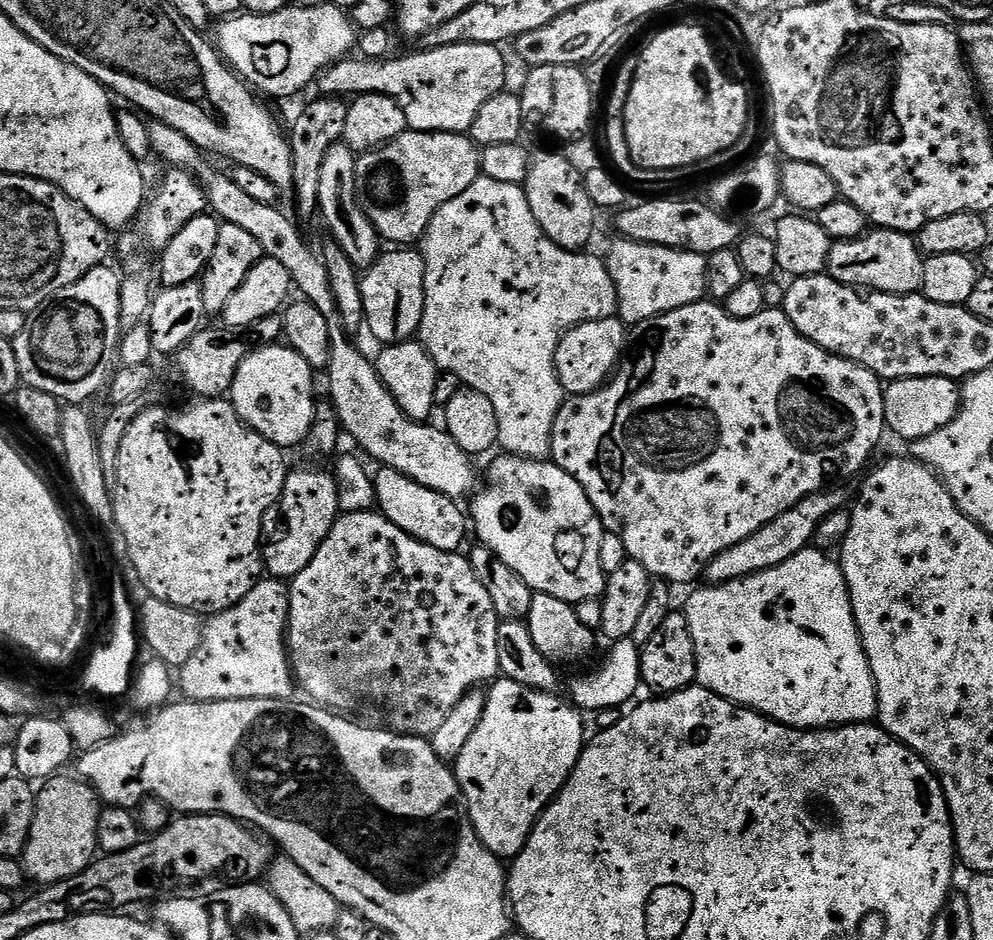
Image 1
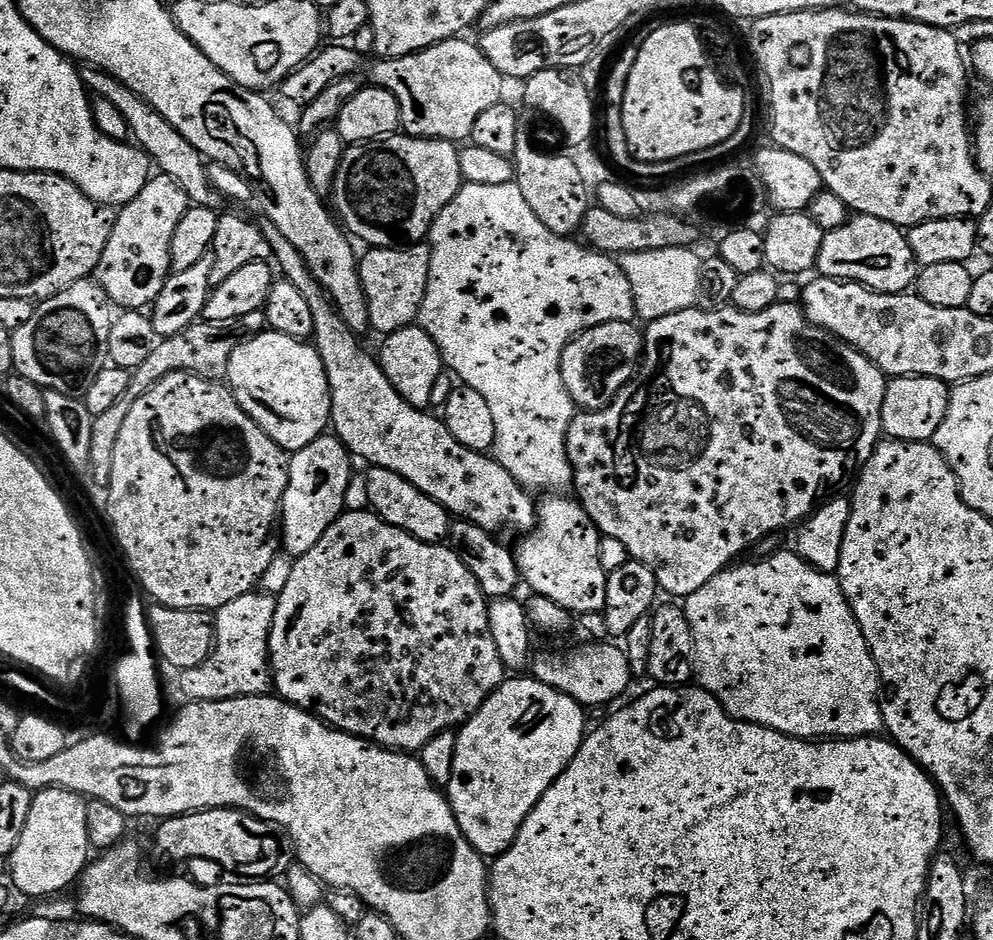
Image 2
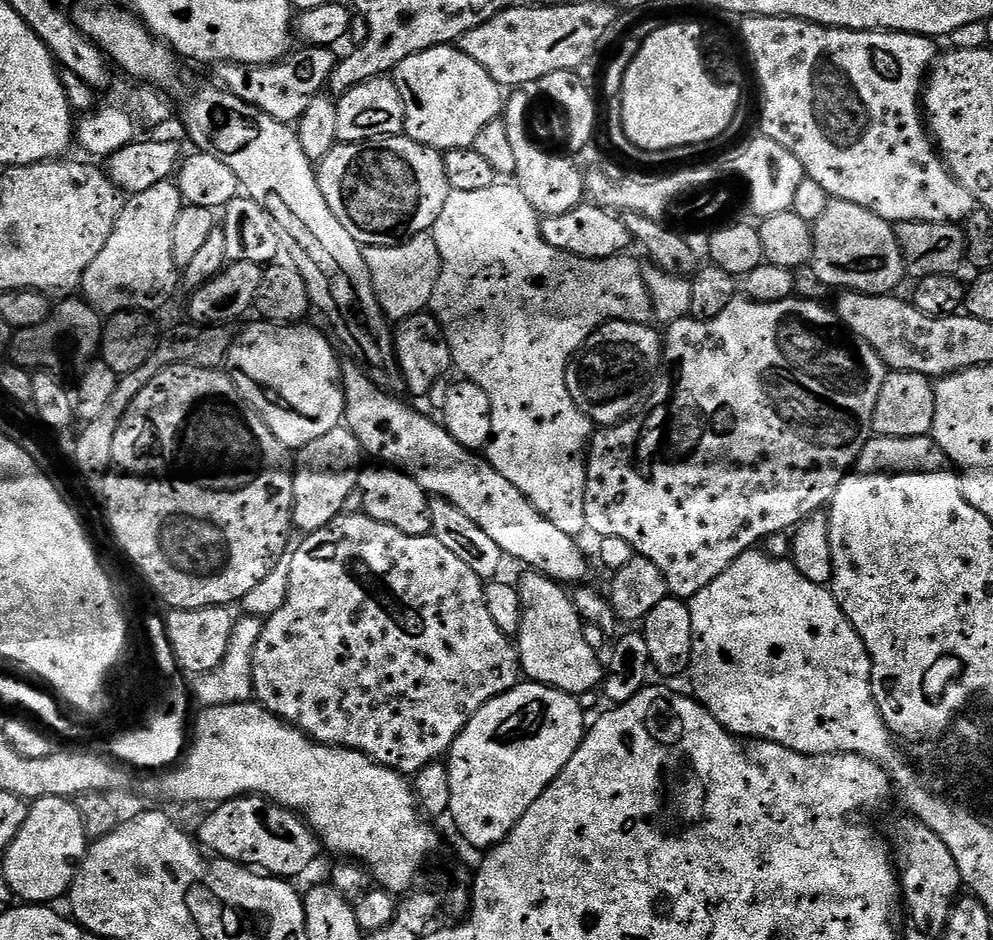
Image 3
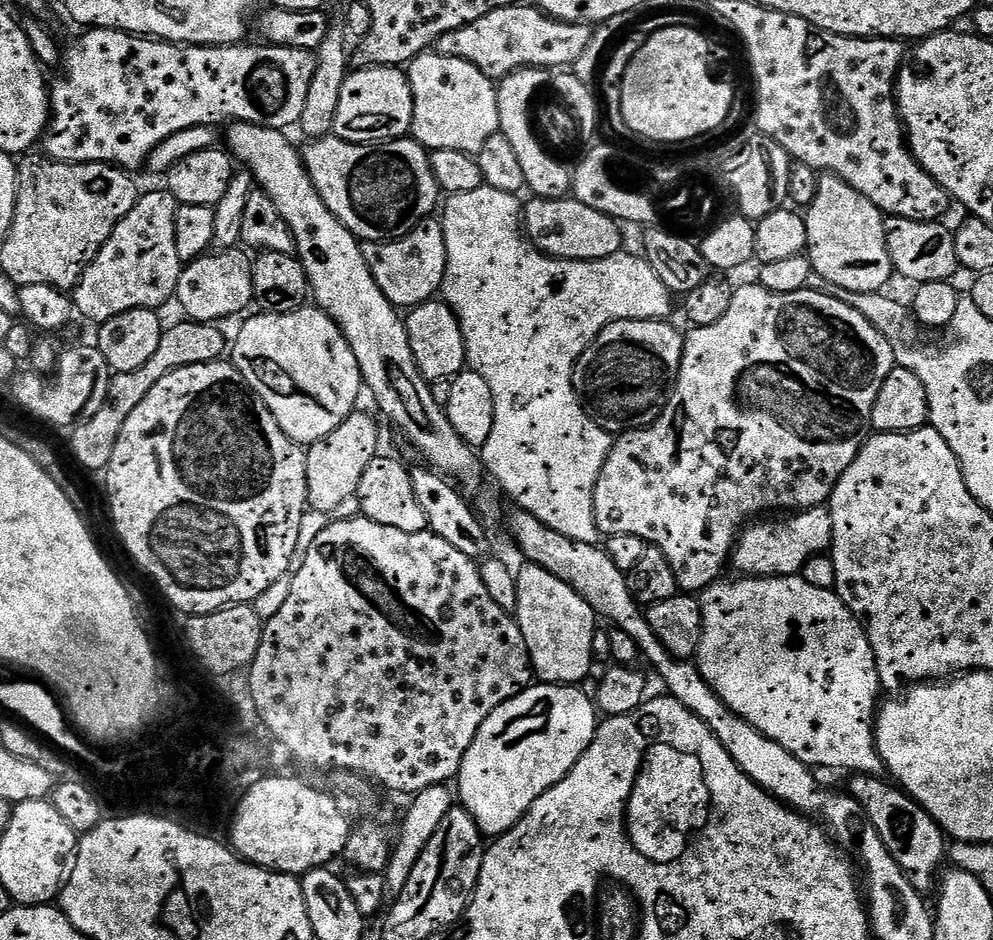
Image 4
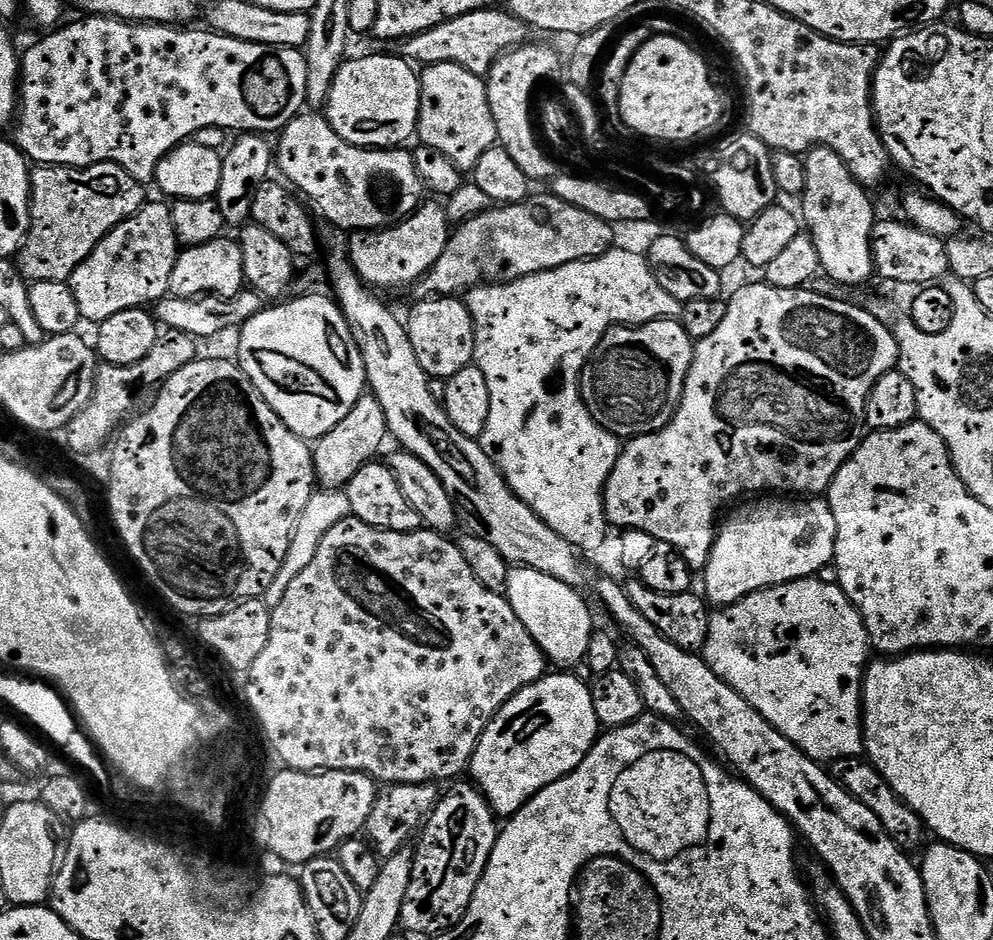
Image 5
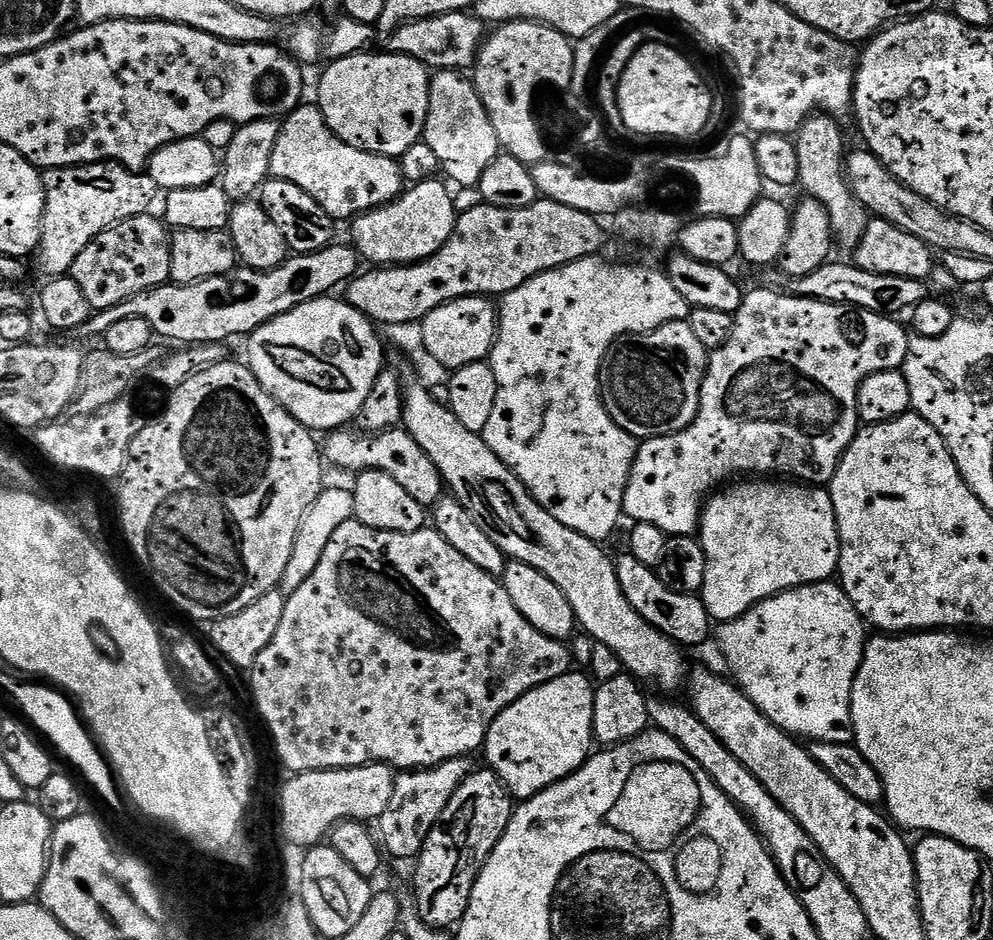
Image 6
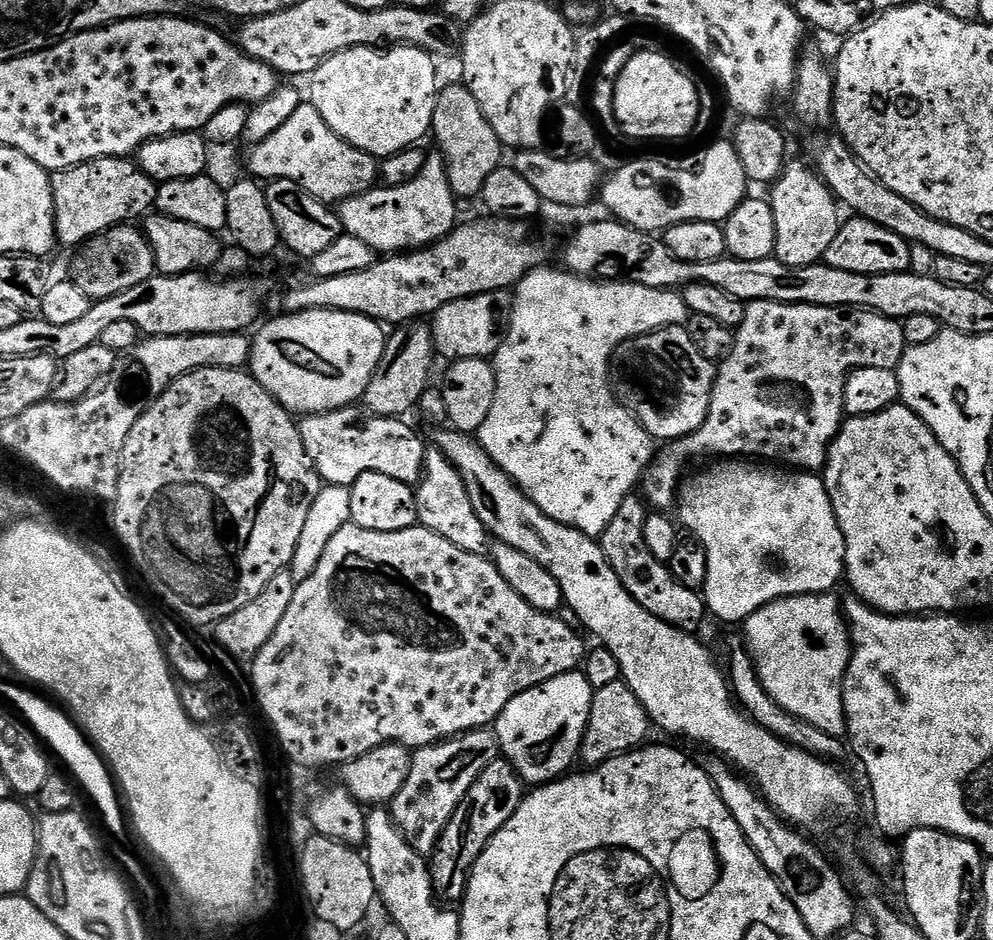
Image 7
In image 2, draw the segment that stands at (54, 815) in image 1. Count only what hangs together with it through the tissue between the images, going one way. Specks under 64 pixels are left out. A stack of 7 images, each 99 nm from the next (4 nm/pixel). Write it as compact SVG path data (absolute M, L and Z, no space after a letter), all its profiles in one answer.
M44 788L33 795L30 818L26 818L26 830L22 830L22 838L18 838L18 846L10 857L10 880L17 893L56 896L83 877L84 869L90 863L88 852L93 851L87 810L88 800L78 792Z

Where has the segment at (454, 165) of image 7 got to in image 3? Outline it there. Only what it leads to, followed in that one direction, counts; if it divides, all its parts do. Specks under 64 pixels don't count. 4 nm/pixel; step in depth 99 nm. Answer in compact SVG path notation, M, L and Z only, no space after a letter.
M443 44L430 50L422 50L406 62L398 62L394 79L398 86L398 94L402 94L404 107L403 135L409 136L414 142L425 144L427 148L447 150L449 148L471 148L475 145L478 133L490 122L501 119L502 109L506 104L506 96L498 82L474 62L458 46Z

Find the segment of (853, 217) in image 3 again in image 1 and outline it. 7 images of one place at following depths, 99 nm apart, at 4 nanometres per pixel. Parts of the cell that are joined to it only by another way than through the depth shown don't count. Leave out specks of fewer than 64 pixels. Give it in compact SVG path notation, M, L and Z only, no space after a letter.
M876 228L857 240L833 243L828 255L827 275L852 288L874 292L891 292L894 296L911 296L922 289L922 270L925 257L917 241L909 233L889 228Z

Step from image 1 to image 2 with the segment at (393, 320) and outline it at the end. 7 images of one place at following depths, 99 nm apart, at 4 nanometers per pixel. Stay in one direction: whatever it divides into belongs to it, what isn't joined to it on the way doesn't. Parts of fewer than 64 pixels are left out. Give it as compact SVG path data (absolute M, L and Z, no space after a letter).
M427 243L399 248L368 248L359 257L360 281L368 303L368 320L380 334L411 328L417 323L430 278L431 247Z

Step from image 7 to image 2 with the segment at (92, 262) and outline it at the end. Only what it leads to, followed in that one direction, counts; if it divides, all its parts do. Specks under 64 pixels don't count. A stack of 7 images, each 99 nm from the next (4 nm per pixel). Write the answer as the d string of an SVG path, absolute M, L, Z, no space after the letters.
M156 174L142 186L138 198L115 213L110 242L106 242L106 250L102 250L94 279L117 309L144 310L155 305L173 273L170 246L174 230L178 230L178 222L182 222L189 207L186 190L170 177Z

